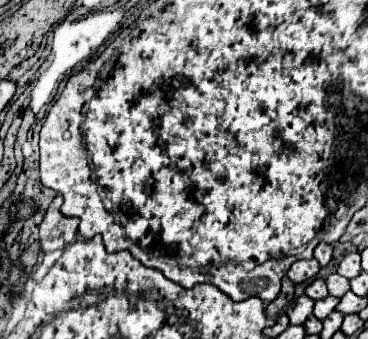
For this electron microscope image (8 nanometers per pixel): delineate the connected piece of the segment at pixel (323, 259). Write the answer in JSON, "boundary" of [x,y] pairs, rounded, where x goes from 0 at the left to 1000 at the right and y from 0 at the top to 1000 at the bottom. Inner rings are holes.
{"boundary":[[[872,711],[861,729],[856,729],[856,764],[872,776],[872,788],[883,788],[894,770],[899,770],[899,746],[905,746],[905,723]]]}

